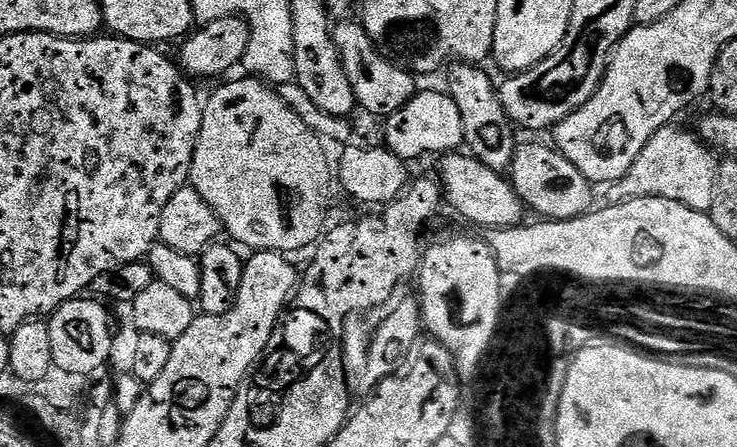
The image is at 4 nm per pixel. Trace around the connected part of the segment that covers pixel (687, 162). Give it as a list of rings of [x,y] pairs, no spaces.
[[[669,126],[652,135],[650,142],[642,146],[642,154],[634,158],[634,166],[626,170],[623,178],[607,185],[608,204],[621,204],[638,198],[666,198],[690,210],[708,213],[710,202],[714,202],[717,153],[695,131],[687,132],[676,127]]]

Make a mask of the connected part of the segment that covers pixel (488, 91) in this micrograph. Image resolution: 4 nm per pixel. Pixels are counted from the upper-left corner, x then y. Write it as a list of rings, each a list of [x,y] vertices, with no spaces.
[[[449,63],[446,68],[446,91],[454,106],[458,106],[458,114],[462,114],[462,130],[467,151],[486,166],[490,166],[490,170],[504,174],[511,169],[518,147],[517,129],[502,106],[497,81],[492,81],[482,69],[483,67],[475,64]]]

